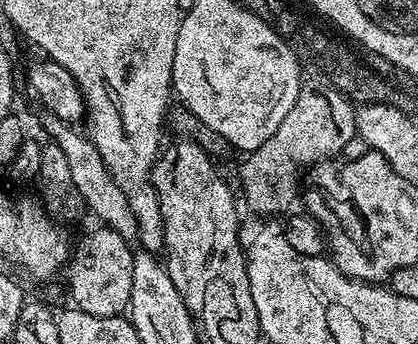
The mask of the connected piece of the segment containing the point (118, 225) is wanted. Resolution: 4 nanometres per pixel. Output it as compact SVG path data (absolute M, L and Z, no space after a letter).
M51 112L43 115L45 118L42 126L47 137L52 138L65 153L66 164L69 165L71 182L76 188L76 192L87 206L101 219L100 222L108 228L116 231L129 244L137 243L137 220L130 209L129 201L123 195L112 174L105 166L102 156L94 147L85 133L76 132L76 128L69 122L63 121Z

